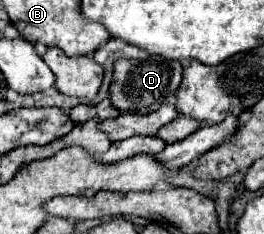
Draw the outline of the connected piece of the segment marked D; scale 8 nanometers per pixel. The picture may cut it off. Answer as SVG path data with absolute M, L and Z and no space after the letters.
M155 54L147 60L115 60L109 96L113 108L117 108L121 114L149 114L159 110L161 106L173 104L179 84L181 64L175 60L163 60Z

